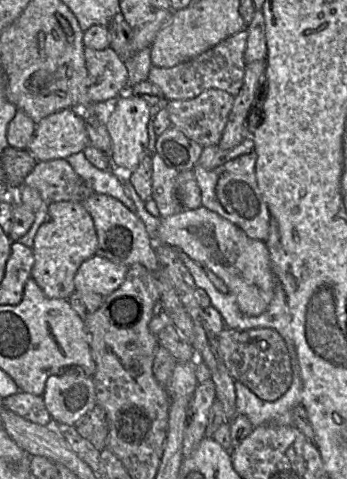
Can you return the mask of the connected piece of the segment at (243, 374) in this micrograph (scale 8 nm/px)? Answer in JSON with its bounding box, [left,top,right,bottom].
[217,329,292,400]

